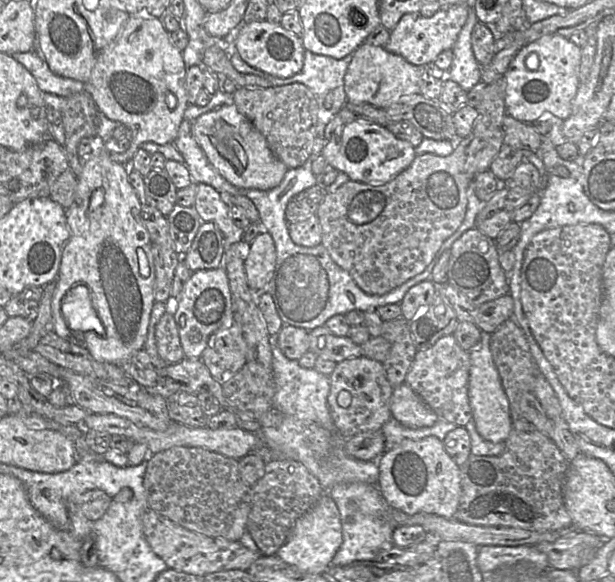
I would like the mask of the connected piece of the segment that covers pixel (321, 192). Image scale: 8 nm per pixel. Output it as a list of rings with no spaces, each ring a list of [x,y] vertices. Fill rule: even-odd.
[[[316,184],[293,196],[285,210],[288,223],[303,221],[316,214],[318,207],[327,195],[326,188]]]

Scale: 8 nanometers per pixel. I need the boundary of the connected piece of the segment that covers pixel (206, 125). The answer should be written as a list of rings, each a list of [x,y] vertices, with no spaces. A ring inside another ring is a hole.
[[[234,103],[224,104],[191,122],[191,134],[209,162],[238,188],[269,190],[278,186],[288,168],[271,151],[265,137],[239,112]]]

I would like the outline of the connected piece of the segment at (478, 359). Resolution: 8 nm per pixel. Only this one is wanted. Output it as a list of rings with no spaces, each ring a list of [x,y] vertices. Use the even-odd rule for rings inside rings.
[[[482,333],[479,345],[470,351],[468,395],[473,422],[479,435],[492,443],[505,442],[511,433],[513,423],[509,401],[490,350],[489,334]]]

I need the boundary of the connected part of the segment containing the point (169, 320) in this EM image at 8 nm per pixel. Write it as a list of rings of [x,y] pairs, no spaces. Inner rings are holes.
[[[166,312],[155,327],[155,339],[159,357],[166,365],[179,363],[185,357],[179,330],[170,312]]]

